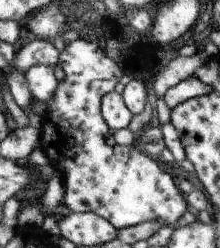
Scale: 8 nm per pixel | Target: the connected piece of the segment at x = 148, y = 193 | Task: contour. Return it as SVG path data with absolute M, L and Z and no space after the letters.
M80 38L65 45L60 54L60 61L66 71L66 78L59 82L57 91L49 101L41 102L33 97L29 108L38 103L48 108L46 115L42 117L39 147L64 181L65 205L71 212L95 212L114 223L119 230L151 220L161 220L164 225L175 225L185 215L188 201L179 191L179 186L175 185L173 175L165 173L165 169L155 159L151 159L149 154L141 152L135 145L107 145L110 127L102 114L102 99L117 87L119 79L123 77L121 66L109 59L94 41L84 41Z

